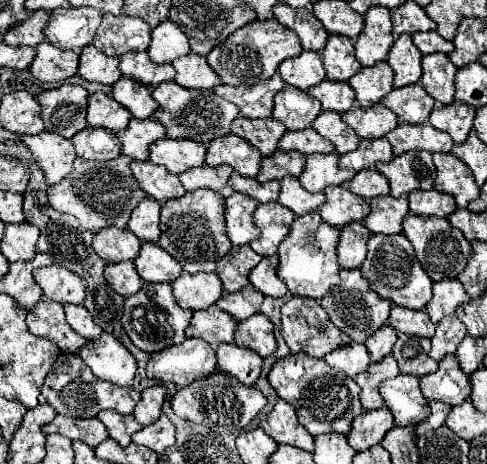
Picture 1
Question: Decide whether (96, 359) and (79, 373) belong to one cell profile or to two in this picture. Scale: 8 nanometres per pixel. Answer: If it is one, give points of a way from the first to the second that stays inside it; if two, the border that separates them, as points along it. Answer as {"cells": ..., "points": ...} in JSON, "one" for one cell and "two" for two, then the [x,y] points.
{"cells":"two","points":[[78,355],[93,371],[95,376],[117,386],[133,387]]}

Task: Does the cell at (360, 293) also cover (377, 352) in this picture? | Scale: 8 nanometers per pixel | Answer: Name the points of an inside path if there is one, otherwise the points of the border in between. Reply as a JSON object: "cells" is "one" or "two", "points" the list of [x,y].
{"cells":"two","points":[[365,343],[373,335],[373,332],[376,332],[377,330],[379,330],[379,328],[386,326],[388,323]]}

